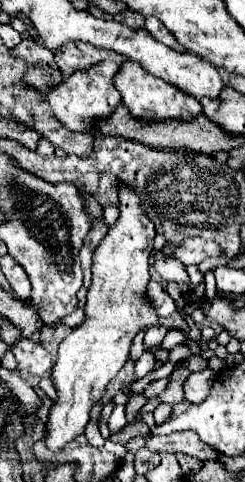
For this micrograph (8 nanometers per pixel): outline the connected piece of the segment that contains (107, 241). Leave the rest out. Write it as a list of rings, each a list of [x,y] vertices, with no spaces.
[[[122,186],[118,196],[120,218],[94,252],[92,286],[88,288],[88,302],[84,308],[86,318],[72,330],[70,336],[64,338],[56,366],[52,368],[58,398],[52,404],[44,426],[44,442],[52,448],[52,452],[62,450],[66,444],[84,434],[84,428],[90,422],[90,410],[100,402],[108,382],[126,364],[134,336],[158,322],[158,316],[144,298],[144,290],[150,280],[148,260],[154,250],[156,230],[150,218],[144,216],[140,198],[130,188]]]

